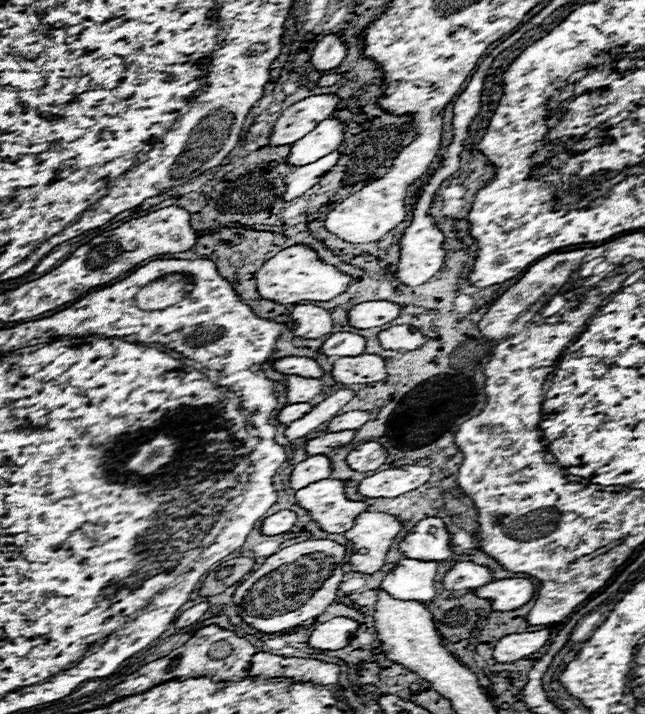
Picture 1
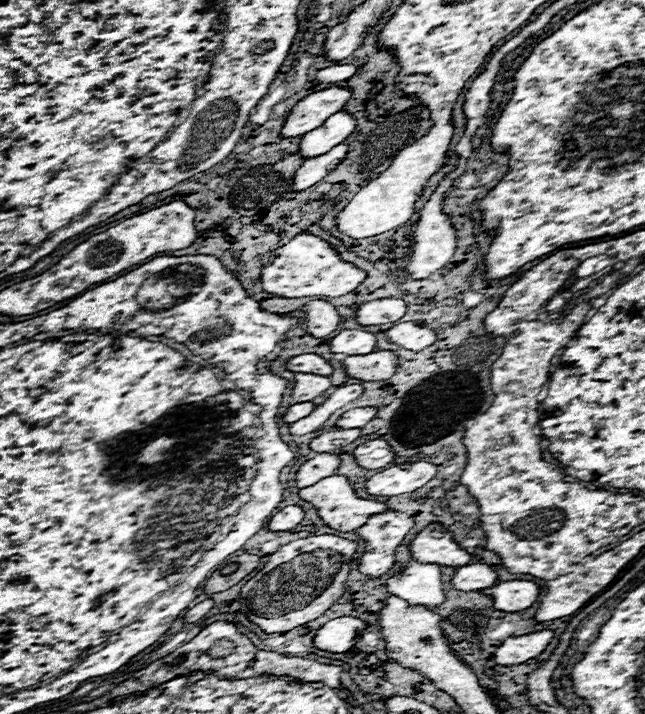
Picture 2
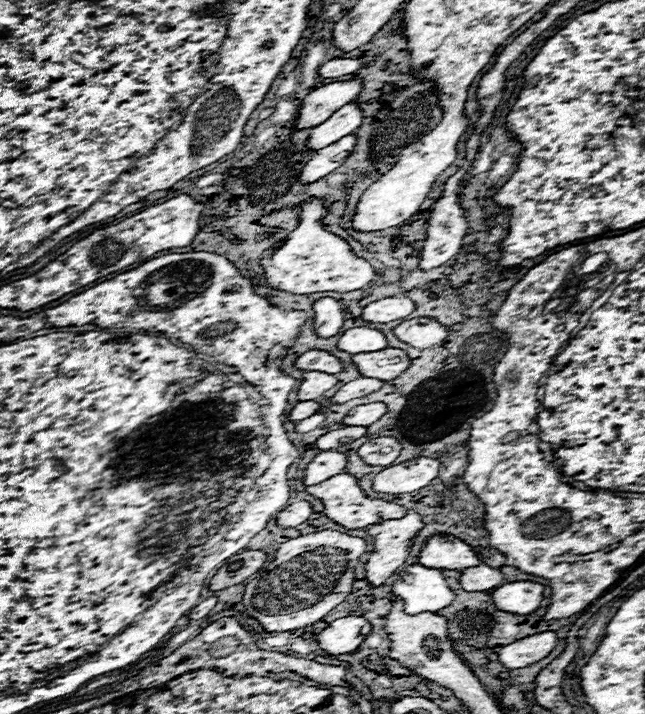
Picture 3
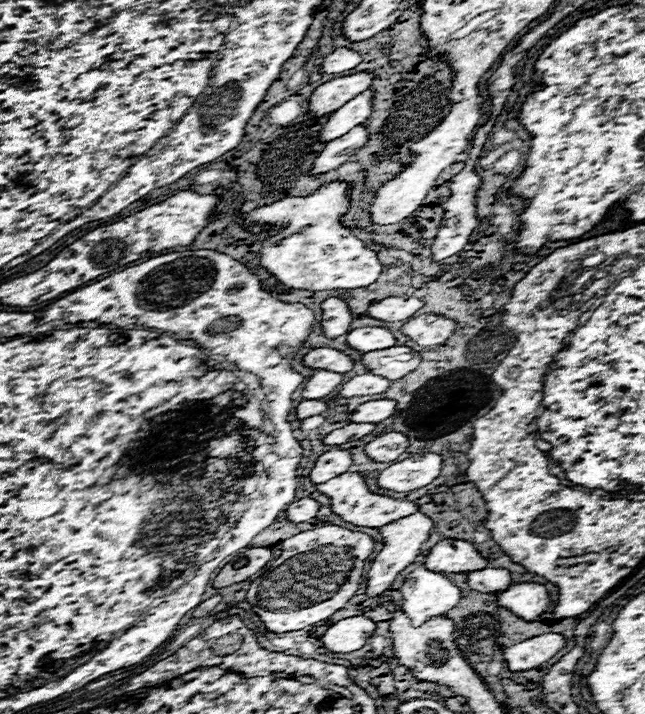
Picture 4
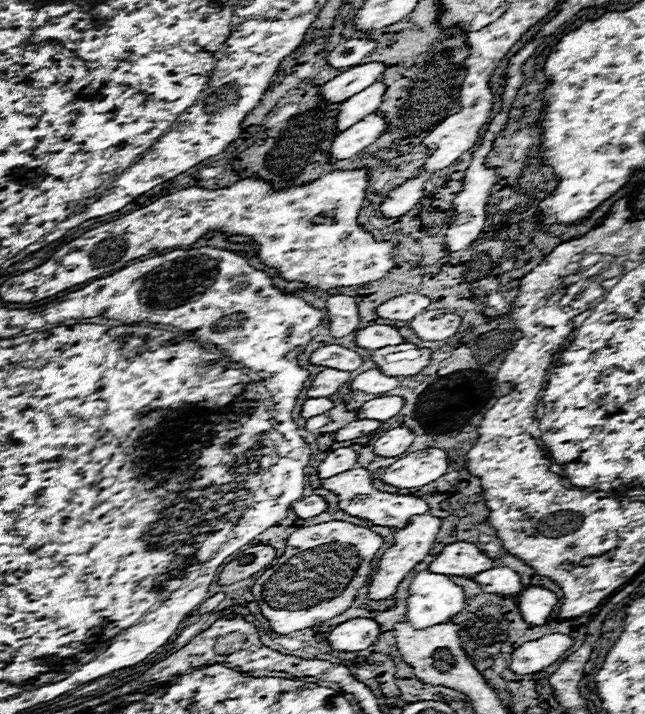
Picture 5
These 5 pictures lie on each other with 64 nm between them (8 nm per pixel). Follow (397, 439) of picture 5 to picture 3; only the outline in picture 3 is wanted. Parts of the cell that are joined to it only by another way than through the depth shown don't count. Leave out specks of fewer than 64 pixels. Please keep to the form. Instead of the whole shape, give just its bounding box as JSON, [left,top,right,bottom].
[358,436,402,466]

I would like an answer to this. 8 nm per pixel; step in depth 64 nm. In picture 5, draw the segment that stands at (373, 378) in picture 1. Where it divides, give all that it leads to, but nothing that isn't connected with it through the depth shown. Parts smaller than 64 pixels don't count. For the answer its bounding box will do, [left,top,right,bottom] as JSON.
[372,342,432,376]

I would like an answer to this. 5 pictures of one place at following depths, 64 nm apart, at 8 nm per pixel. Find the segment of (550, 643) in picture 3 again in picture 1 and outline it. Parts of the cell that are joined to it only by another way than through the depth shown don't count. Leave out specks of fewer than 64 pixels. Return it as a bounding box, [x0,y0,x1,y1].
[494,630,552,664]

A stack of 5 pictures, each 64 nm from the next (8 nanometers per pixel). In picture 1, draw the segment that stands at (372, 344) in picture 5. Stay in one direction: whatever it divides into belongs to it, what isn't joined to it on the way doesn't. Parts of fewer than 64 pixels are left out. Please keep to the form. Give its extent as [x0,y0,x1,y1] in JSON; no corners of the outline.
[322,332,366,356]

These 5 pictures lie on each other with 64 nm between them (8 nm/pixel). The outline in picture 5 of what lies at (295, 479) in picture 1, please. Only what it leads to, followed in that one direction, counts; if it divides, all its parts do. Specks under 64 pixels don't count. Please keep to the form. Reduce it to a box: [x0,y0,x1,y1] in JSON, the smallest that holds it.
[318,448,358,478]

